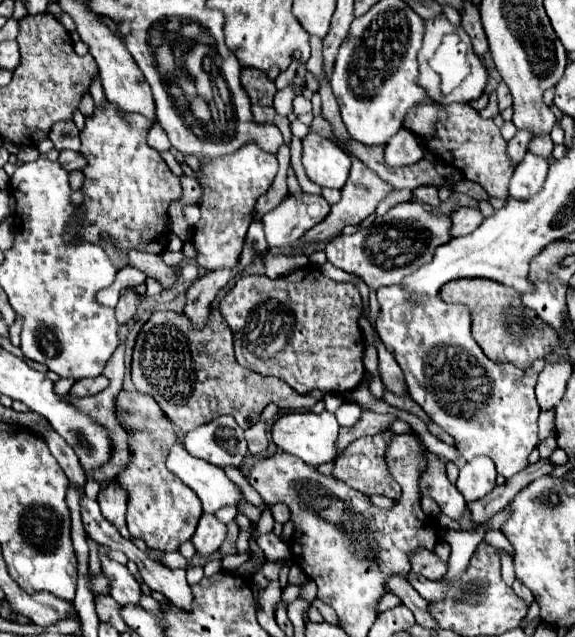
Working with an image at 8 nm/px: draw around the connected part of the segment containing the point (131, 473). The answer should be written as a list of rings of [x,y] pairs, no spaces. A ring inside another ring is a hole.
[[[121,390],[115,398],[117,424],[127,432],[129,438],[129,464],[115,476],[117,486],[127,492],[127,528],[133,538],[145,540],[149,548],[163,552],[177,552],[185,540],[191,540],[197,522],[203,514],[197,494],[183,484],[173,472],[167,470],[165,458],[171,444],[177,444],[179,438],[173,430],[171,420],[167,420],[161,406],[141,392]]]

